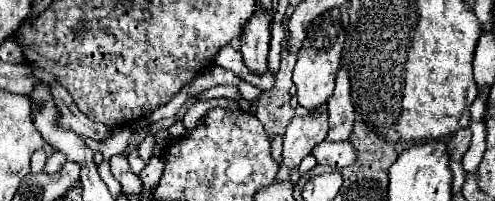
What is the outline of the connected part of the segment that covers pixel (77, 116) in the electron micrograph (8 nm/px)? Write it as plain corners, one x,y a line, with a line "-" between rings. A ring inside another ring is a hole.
50,85
52,87
52,97
54,103
60,111
60,125
66,129
76,131
78,135
84,135
88,139
94,141
104,141
110,137
110,129
102,123
96,123
92,119
88,119
72,101
72,97
68,95
68,91
62,85

